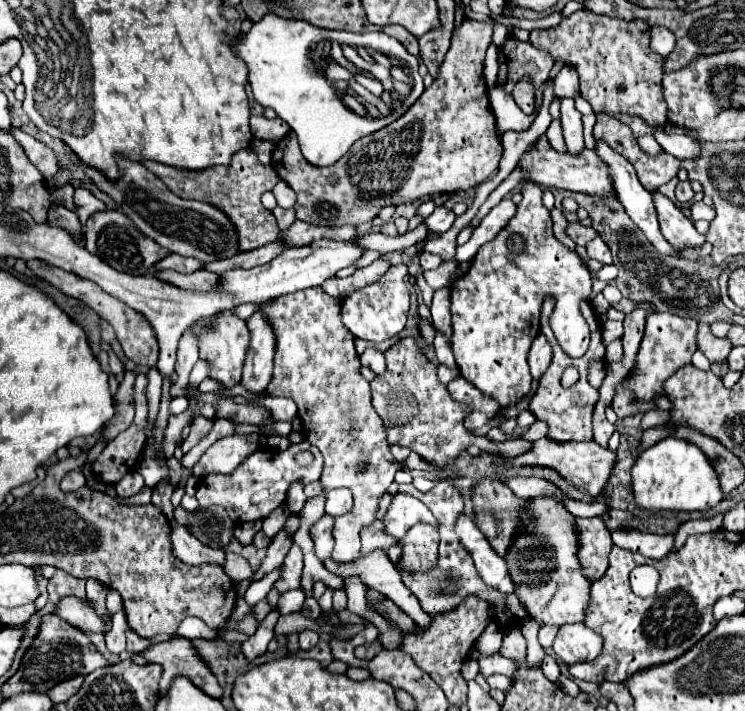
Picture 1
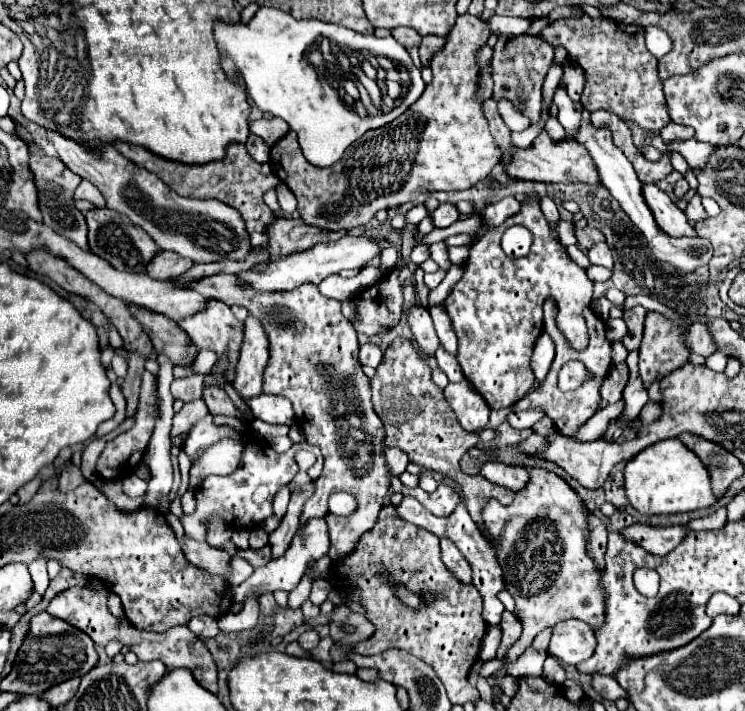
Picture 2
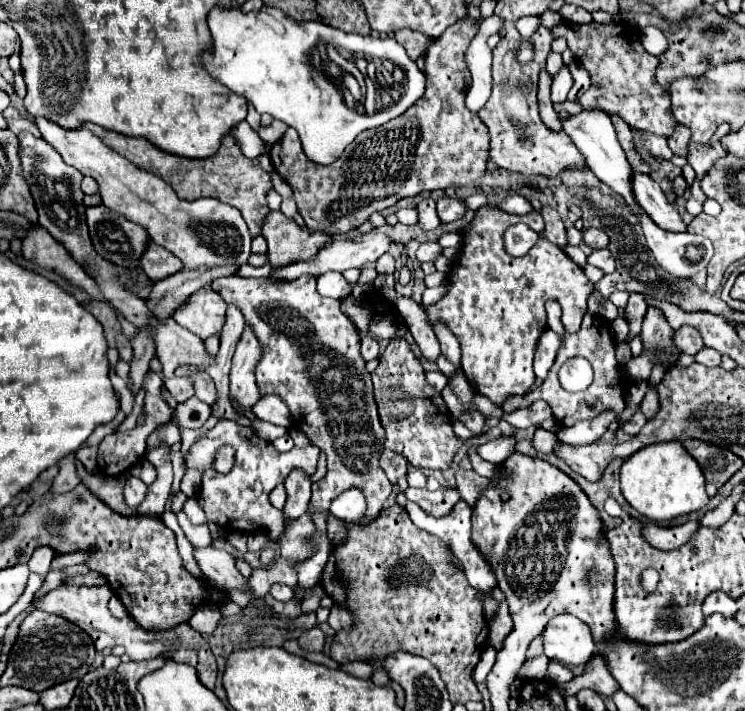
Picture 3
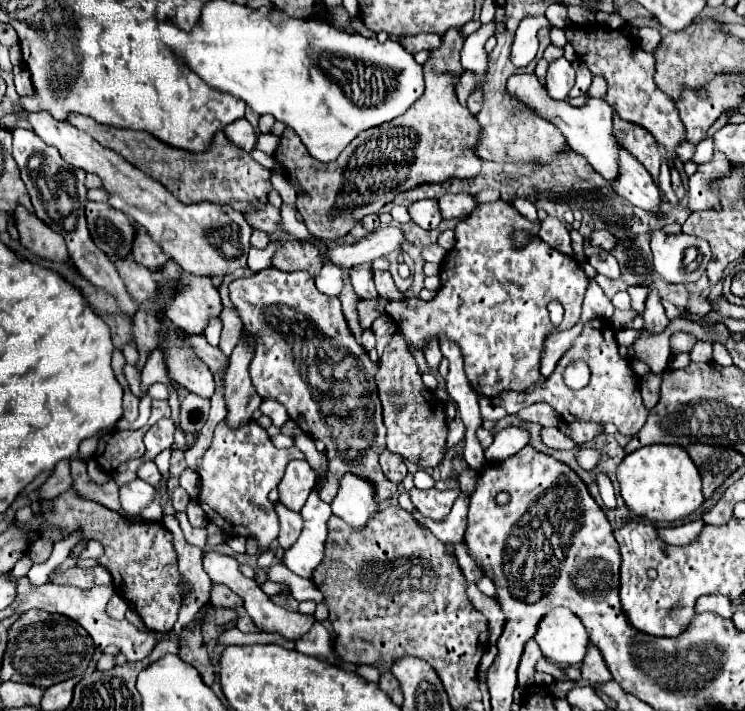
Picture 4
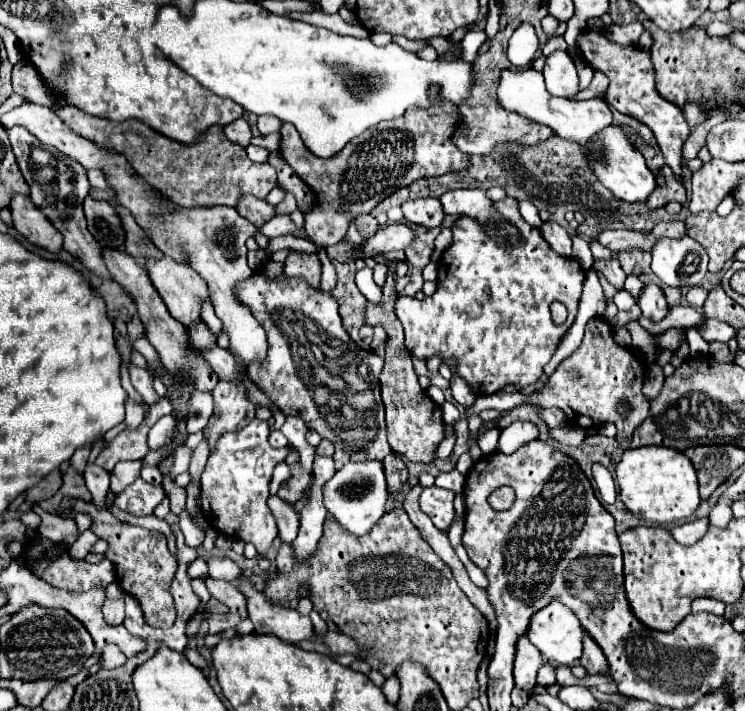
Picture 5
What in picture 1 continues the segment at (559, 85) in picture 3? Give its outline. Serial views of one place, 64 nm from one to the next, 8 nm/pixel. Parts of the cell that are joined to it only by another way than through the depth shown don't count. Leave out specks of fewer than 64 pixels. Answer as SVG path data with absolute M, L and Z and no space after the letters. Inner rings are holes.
M572 98L560 100L560 122L562 122L562 128L564 128L568 152L580 152L580 148L584 148L582 114L576 110Z

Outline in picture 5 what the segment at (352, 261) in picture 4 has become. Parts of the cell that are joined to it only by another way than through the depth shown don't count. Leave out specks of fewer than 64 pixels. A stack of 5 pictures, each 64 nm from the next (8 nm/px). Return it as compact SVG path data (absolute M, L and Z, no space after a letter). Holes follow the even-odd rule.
M402 222L396 224L386 224L372 236L370 240L364 242L362 246L362 258L374 256L376 252L392 252L392 250L404 250L412 244L414 240L414 230Z

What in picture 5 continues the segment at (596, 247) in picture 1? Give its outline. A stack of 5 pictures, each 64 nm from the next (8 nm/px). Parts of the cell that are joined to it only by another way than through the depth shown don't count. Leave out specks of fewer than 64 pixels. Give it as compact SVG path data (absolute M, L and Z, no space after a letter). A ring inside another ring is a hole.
M594 260L594 270L602 272L606 276L606 280L618 288L618 290L624 290L624 280L626 280L626 274L620 266L618 260Z

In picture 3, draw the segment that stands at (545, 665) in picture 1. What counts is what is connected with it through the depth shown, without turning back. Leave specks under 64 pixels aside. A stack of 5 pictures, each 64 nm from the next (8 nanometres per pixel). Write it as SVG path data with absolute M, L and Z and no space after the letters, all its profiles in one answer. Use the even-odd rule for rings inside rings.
M550 662L550 668L548 668L548 678L552 682L570 682L574 678L572 670L562 666L562 664L556 664L556 662Z

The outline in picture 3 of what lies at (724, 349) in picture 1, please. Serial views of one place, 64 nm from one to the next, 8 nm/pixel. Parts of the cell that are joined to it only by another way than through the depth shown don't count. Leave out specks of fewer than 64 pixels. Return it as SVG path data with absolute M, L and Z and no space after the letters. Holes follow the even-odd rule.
M678 328L674 334L674 343L676 347L684 354L696 354L704 344L700 338L700 332L696 328Z

